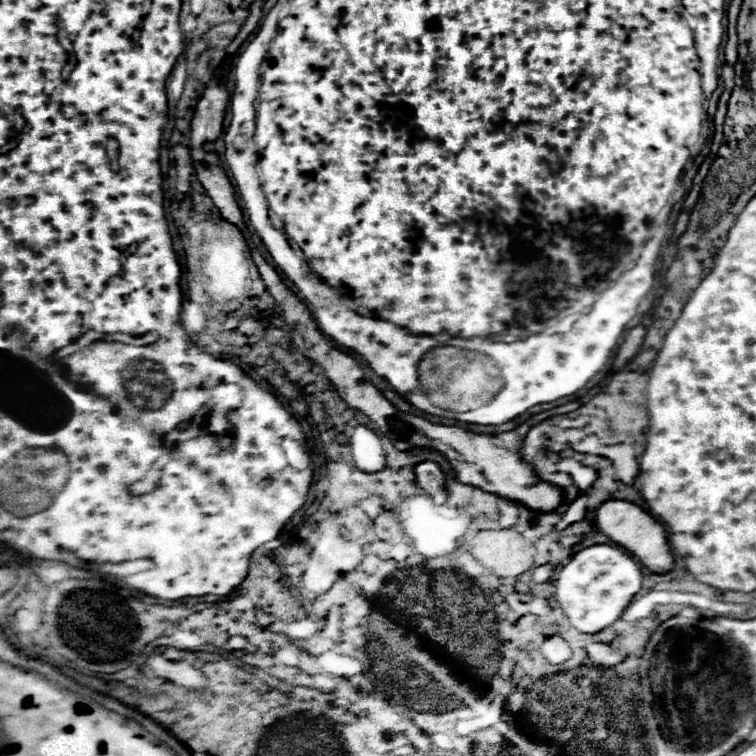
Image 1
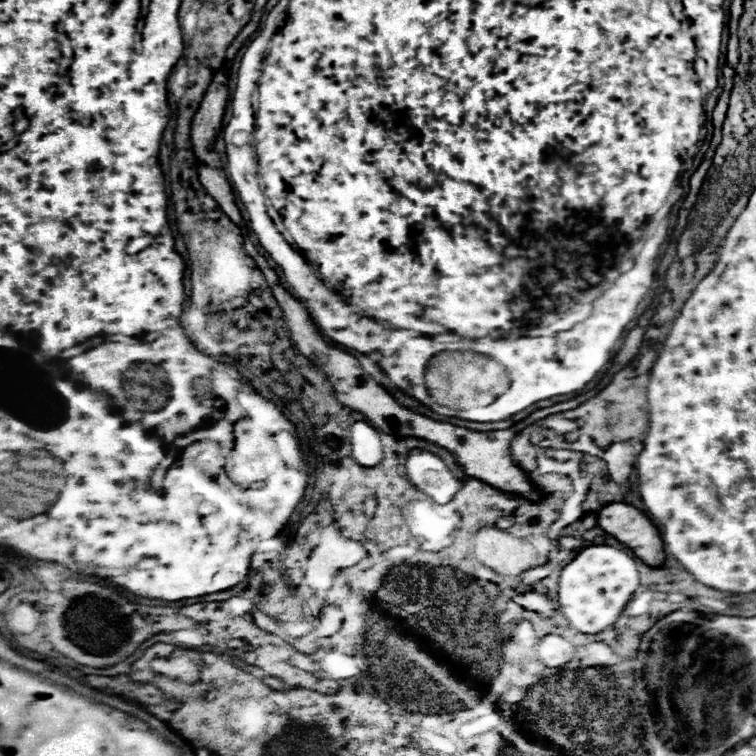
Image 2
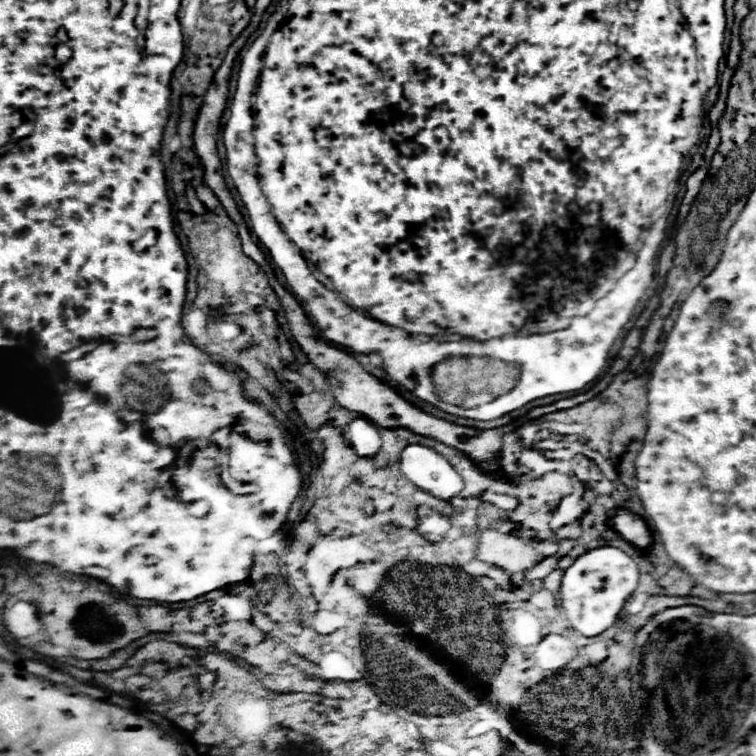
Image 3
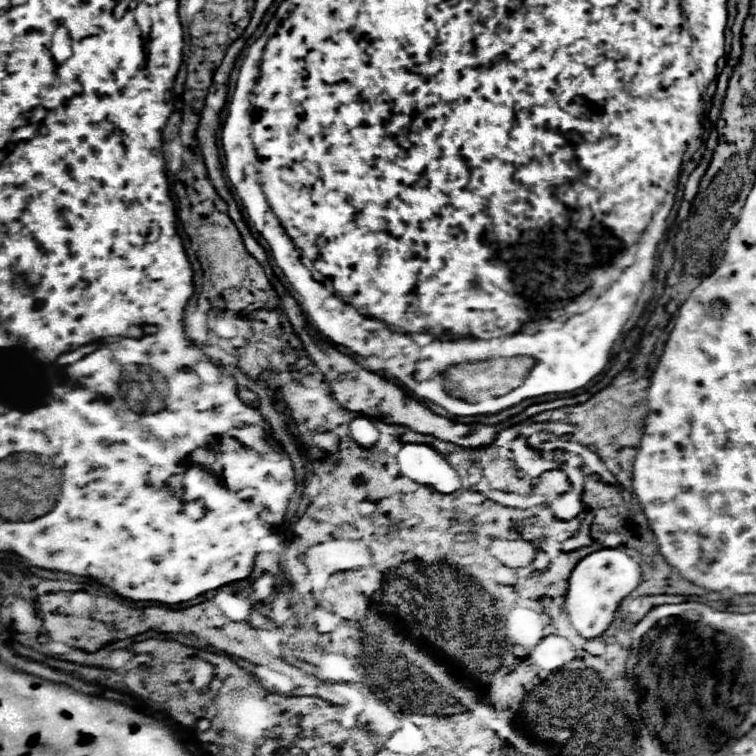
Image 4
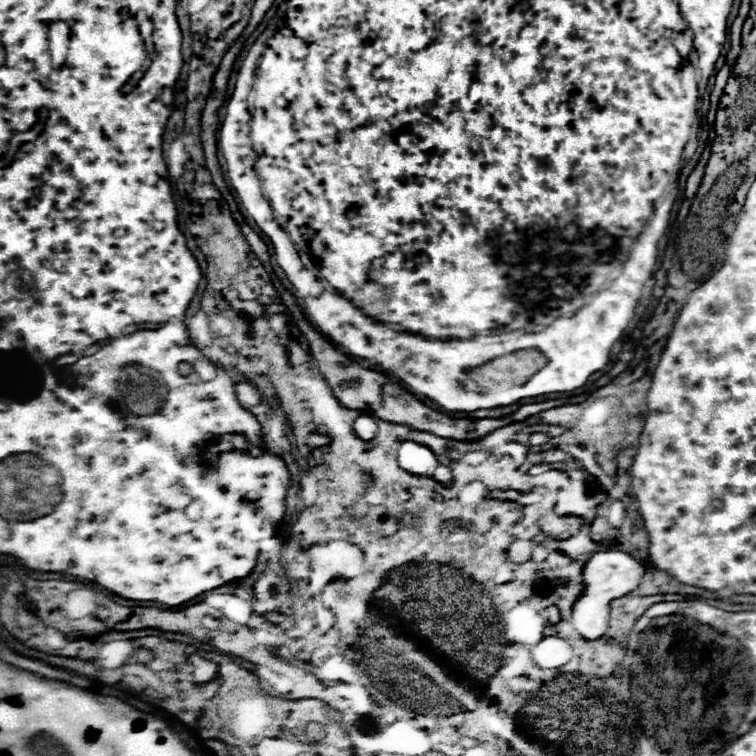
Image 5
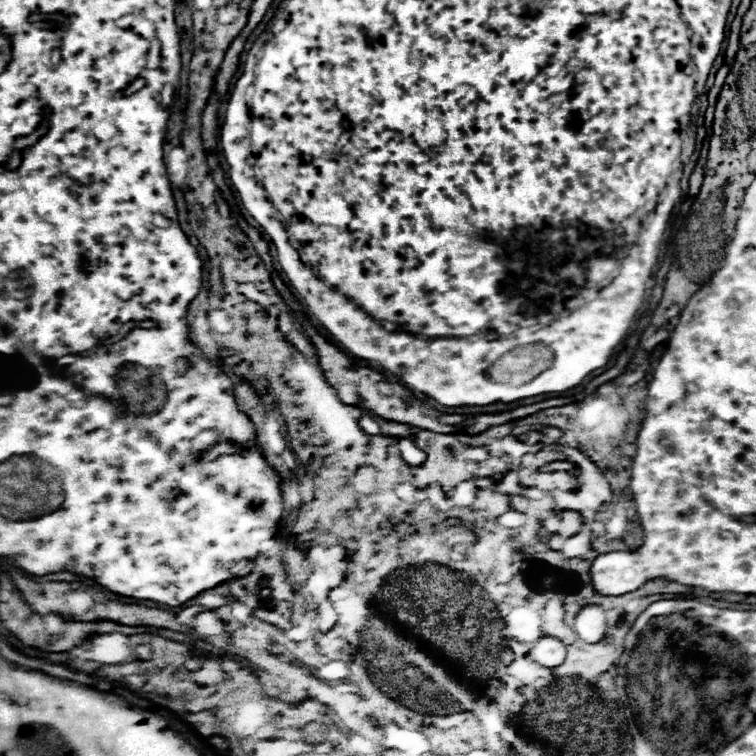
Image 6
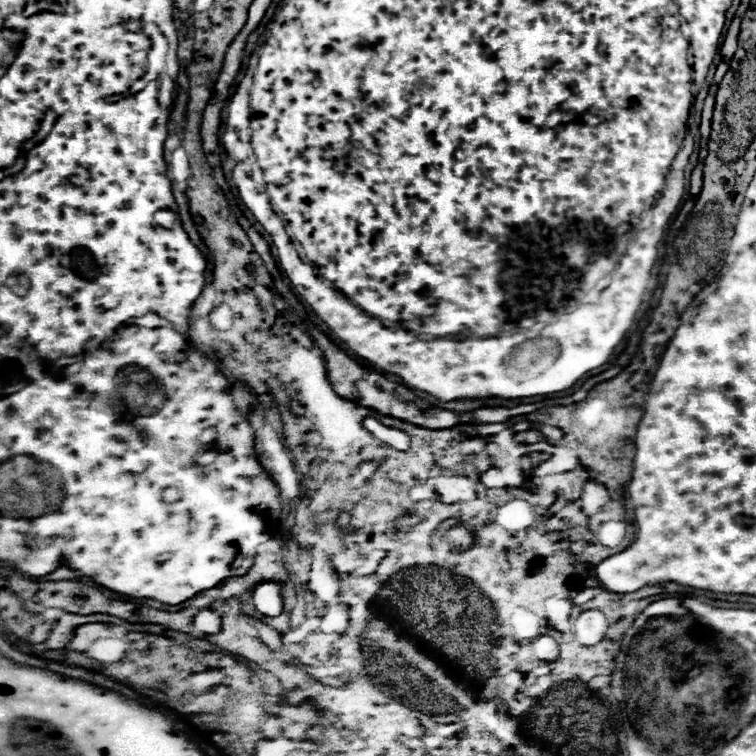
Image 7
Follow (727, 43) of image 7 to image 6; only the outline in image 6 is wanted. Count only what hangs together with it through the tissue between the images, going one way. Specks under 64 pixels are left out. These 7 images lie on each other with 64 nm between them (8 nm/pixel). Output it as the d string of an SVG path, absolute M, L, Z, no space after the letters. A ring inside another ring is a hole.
M732 22L732 30L730 30L730 38L728 38L728 50L726 50L726 60L728 64L734 60L736 52L738 52L738 36L740 34L740 22Z

